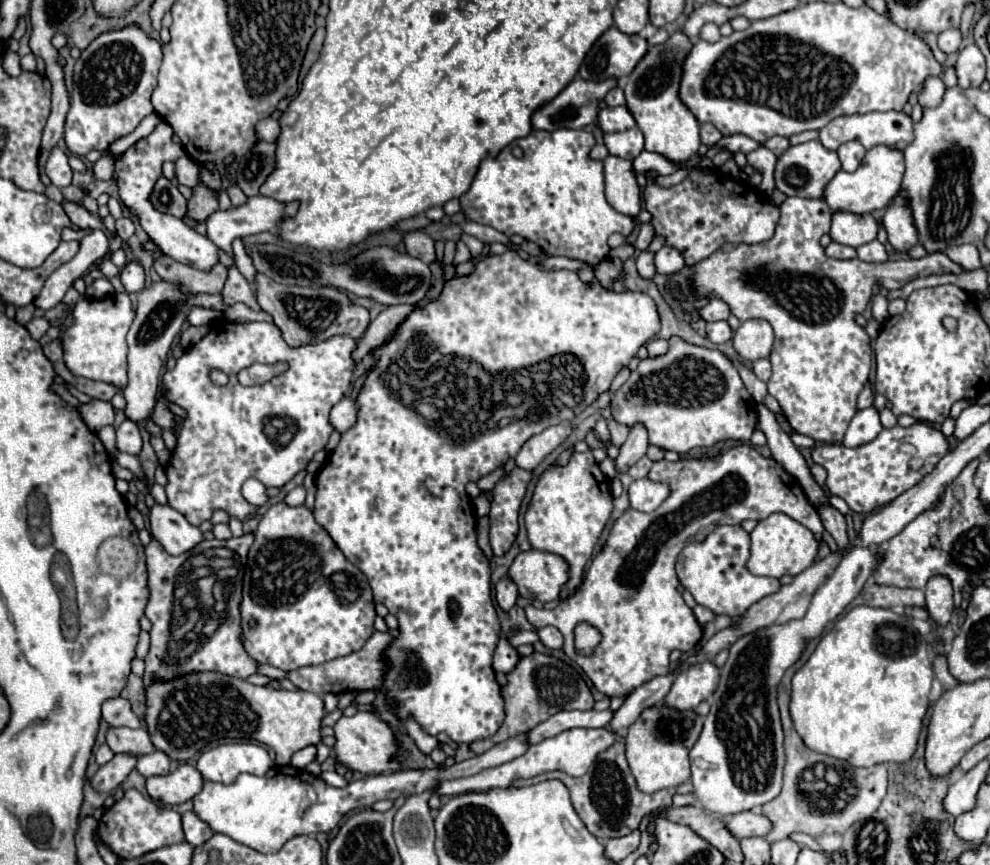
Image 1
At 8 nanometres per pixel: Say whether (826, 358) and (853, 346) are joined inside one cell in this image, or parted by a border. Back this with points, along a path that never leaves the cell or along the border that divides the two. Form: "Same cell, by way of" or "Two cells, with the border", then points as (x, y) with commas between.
Same cell, by way of (835, 351), (846, 340)

